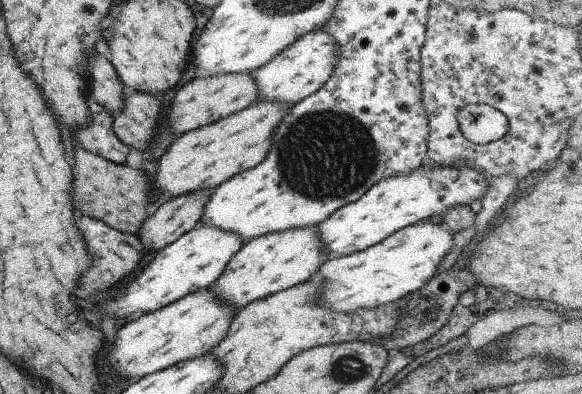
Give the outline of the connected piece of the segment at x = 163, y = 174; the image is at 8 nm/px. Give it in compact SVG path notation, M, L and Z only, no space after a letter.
M261 100L247 106L245 109L218 119L216 122L185 132L168 148L159 161L157 169L157 182L154 190L162 189L164 195L175 197L195 191L197 188L216 188L220 183L232 178L237 172L255 167L269 153L272 139L278 125L289 113L290 105L277 100Z

